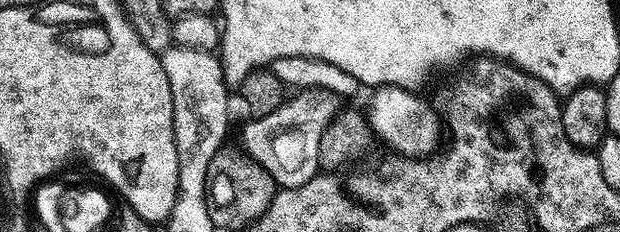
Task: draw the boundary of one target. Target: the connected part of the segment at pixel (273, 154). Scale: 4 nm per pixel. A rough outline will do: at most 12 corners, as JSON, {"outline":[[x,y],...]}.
{"outline":[[331,89],[290,95],[250,119],[244,151],[281,188],[321,168],[319,142],[343,108]]}

